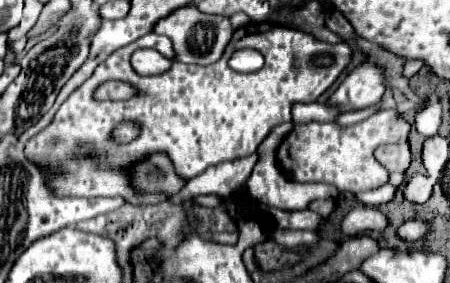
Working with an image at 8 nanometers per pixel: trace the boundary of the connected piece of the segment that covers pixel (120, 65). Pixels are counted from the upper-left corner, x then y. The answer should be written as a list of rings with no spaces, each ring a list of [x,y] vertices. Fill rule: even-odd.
[[[260,22],[260,24],[248,24],[242,26],[234,32],[232,42],[228,44],[224,56],[206,68],[194,66],[194,64],[180,64],[180,62],[172,62],[170,70],[166,70],[160,76],[138,76],[134,72],[134,68],[130,66],[130,56],[134,50],[138,48],[154,48],[158,50],[162,56],[174,58],[174,50],[172,50],[172,42],[166,36],[158,36],[158,34],[148,34],[138,38],[136,42],[116,50],[114,54],[110,54],[96,70],[94,74],[60,106],[60,110],[54,116],[54,122],[40,134],[36,134],[28,144],[26,144],[26,156],[38,164],[50,164],[50,168],[60,166],[64,170],[64,174],[50,178],[50,186],[58,192],[58,194],[66,194],[66,196],[88,196],[88,198],[98,198],[98,196],[124,196],[126,202],[130,204],[156,204],[162,202],[164,198],[156,196],[156,194],[134,194],[130,188],[130,180],[126,174],[126,168],[136,162],[142,160],[144,156],[152,154],[152,152],[168,152],[168,156],[172,158],[176,172],[190,180],[198,174],[202,174],[206,168],[216,166],[224,160],[236,160],[242,156],[248,156],[252,152],[258,150],[258,146],[264,142],[264,138],[272,132],[272,128],[284,124],[284,122],[292,122],[292,102],[316,102],[316,98],[320,94],[324,94],[332,82],[338,78],[338,74],[346,68],[351,61],[352,50],[344,43],[329,44],[328,42],[320,42],[316,36],[312,36],[310,32],[304,30],[296,30],[296,28],[288,28],[288,26],[278,26],[272,22]],[[236,48],[254,48],[264,56],[264,66],[258,72],[252,74],[238,74],[228,66],[230,56],[236,52]],[[328,52],[336,58],[336,62],[328,68],[318,68],[312,66],[312,58],[316,54]],[[108,80],[120,80],[120,82],[128,82],[138,94],[134,94],[128,100],[96,100],[94,92],[98,90],[98,86],[102,82]],[[120,122],[136,122],[140,126],[140,138],[134,138],[132,142],[116,142],[112,138],[112,130],[120,124]],[[78,142],[90,142],[96,146],[96,162],[90,160],[78,160],[74,158],[74,146]]]

